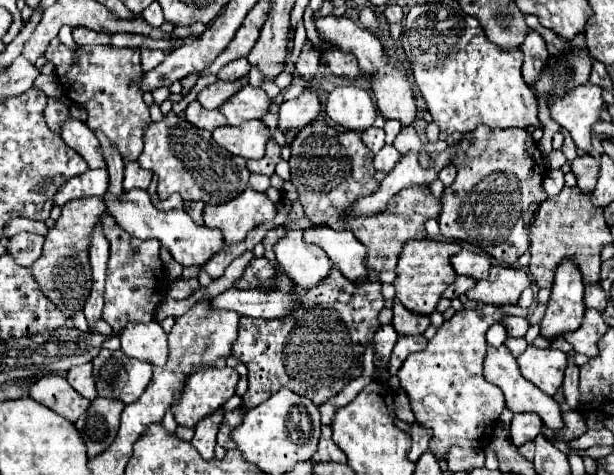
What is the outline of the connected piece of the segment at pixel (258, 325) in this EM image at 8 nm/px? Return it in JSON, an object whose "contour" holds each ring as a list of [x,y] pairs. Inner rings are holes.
{"contour":[[[332,264],[330,274],[320,284],[312,288],[300,288],[294,284],[292,292],[298,298],[298,308],[292,314],[274,320],[254,320],[254,318],[240,320],[238,338],[232,346],[232,356],[236,356],[248,368],[250,388],[242,398],[246,410],[262,404],[280,388],[290,388],[298,396],[310,398],[316,406],[324,404],[328,398],[336,396],[350,380],[362,374],[362,356],[366,352],[366,346],[372,342],[374,332],[380,328],[378,314],[384,308],[380,282],[372,280],[352,282],[344,278],[344,274]]]}

